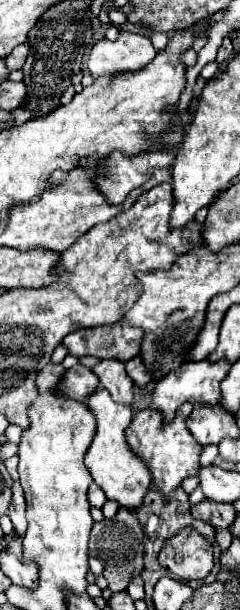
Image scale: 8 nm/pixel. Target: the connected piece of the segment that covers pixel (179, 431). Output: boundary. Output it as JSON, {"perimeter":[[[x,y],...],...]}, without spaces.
{"perimeter":[[[185,402],[185,406],[177,410],[175,420],[171,424],[165,424],[159,410],[145,408],[137,412],[131,426],[127,428],[129,446],[133,448],[135,454],[139,454],[145,460],[145,464],[149,466],[153,474],[153,484],[159,488],[163,496],[169,496],[169,492],[173,492],[185,478],[197,474],[197,470],[201,468],[199,456],[201,456],[203,446],[193,438],[193,434],[189,434],[185,426],[185,418],[189,418],[191,412],[193,412],[193,404]]]}

